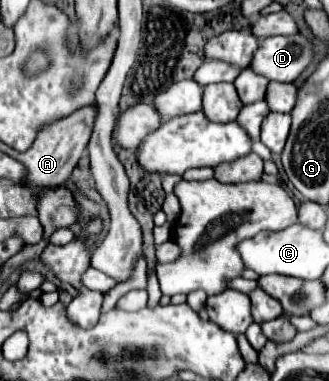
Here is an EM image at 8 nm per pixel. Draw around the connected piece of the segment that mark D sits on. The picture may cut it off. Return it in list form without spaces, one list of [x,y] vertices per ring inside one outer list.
[[[273,36],[259,42],[249,68],[275,82],[293,82],[311,62],[313,44],[301,36]]]

